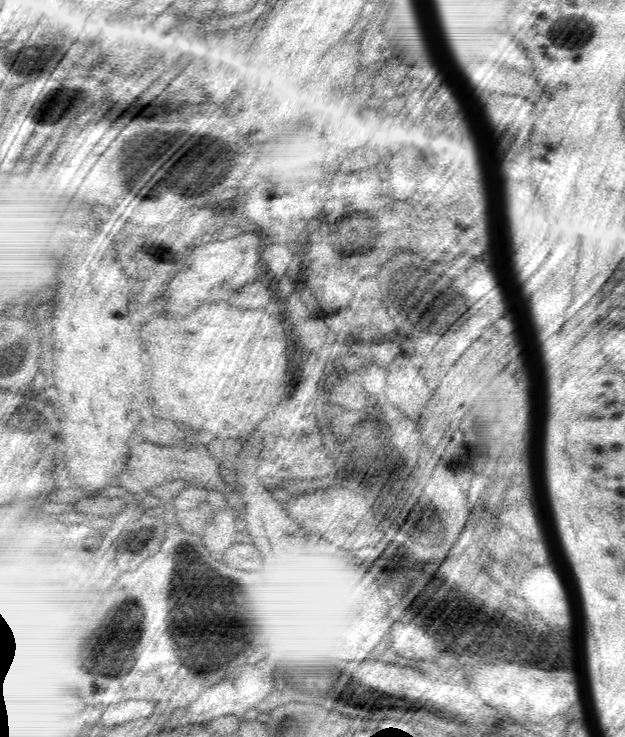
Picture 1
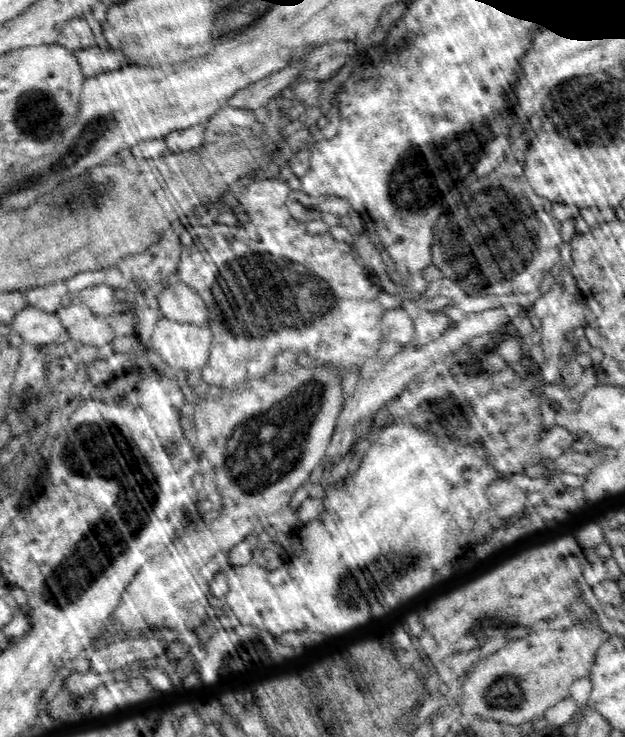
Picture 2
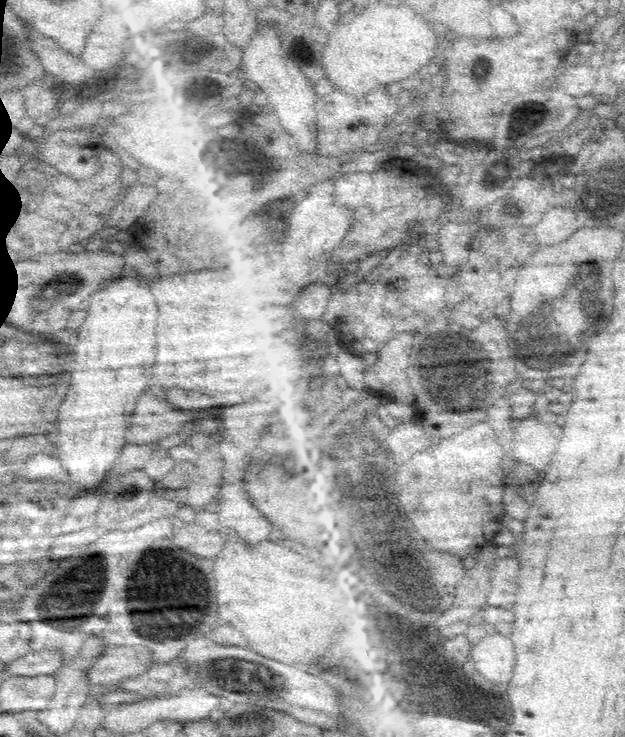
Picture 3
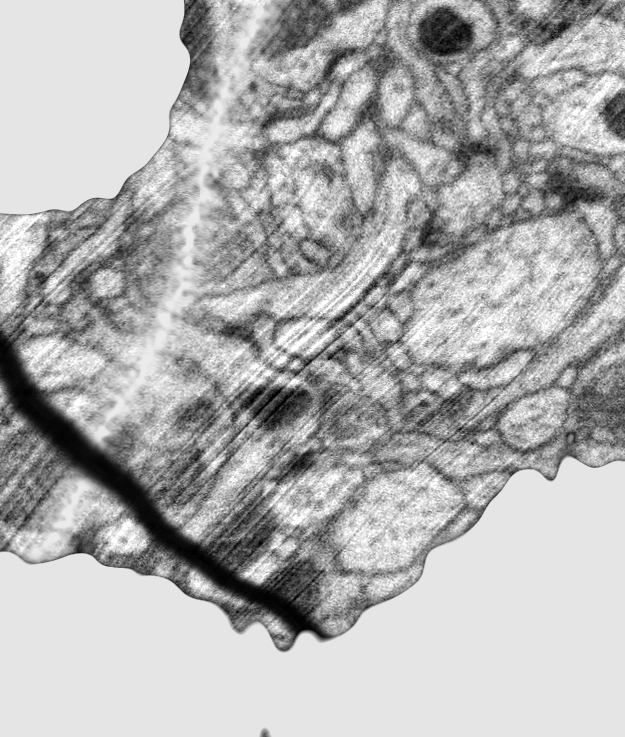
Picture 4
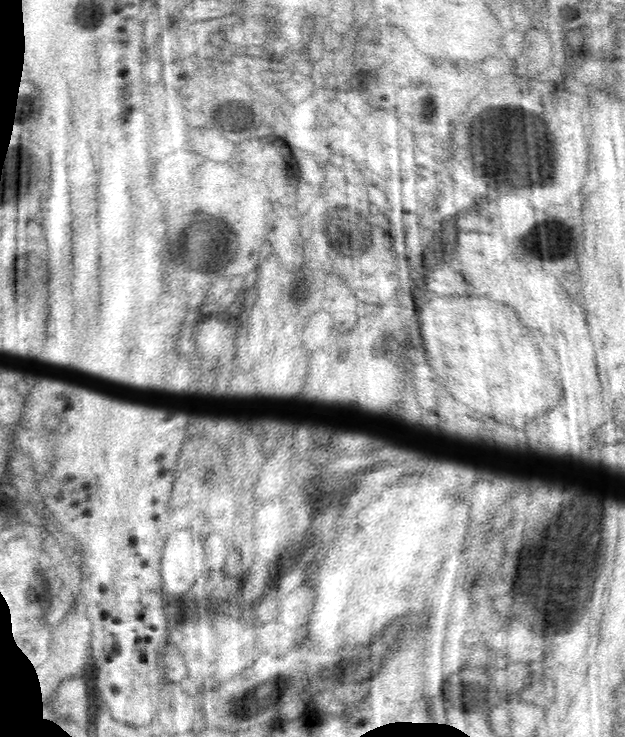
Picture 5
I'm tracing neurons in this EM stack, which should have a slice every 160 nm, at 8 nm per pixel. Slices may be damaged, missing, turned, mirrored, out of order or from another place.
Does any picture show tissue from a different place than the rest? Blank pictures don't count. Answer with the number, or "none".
2

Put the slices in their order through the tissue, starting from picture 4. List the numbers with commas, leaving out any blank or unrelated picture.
4, 3, 1, 5

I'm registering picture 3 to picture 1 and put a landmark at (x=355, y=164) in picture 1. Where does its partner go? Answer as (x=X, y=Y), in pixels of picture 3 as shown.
(x=411, y=225)

